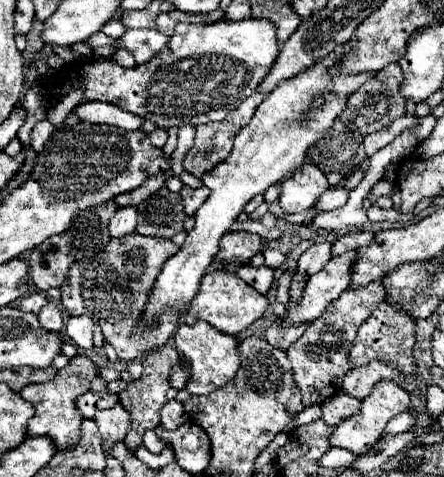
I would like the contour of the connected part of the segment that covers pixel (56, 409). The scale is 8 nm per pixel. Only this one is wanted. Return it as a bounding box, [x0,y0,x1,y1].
[21,356,97,450]

